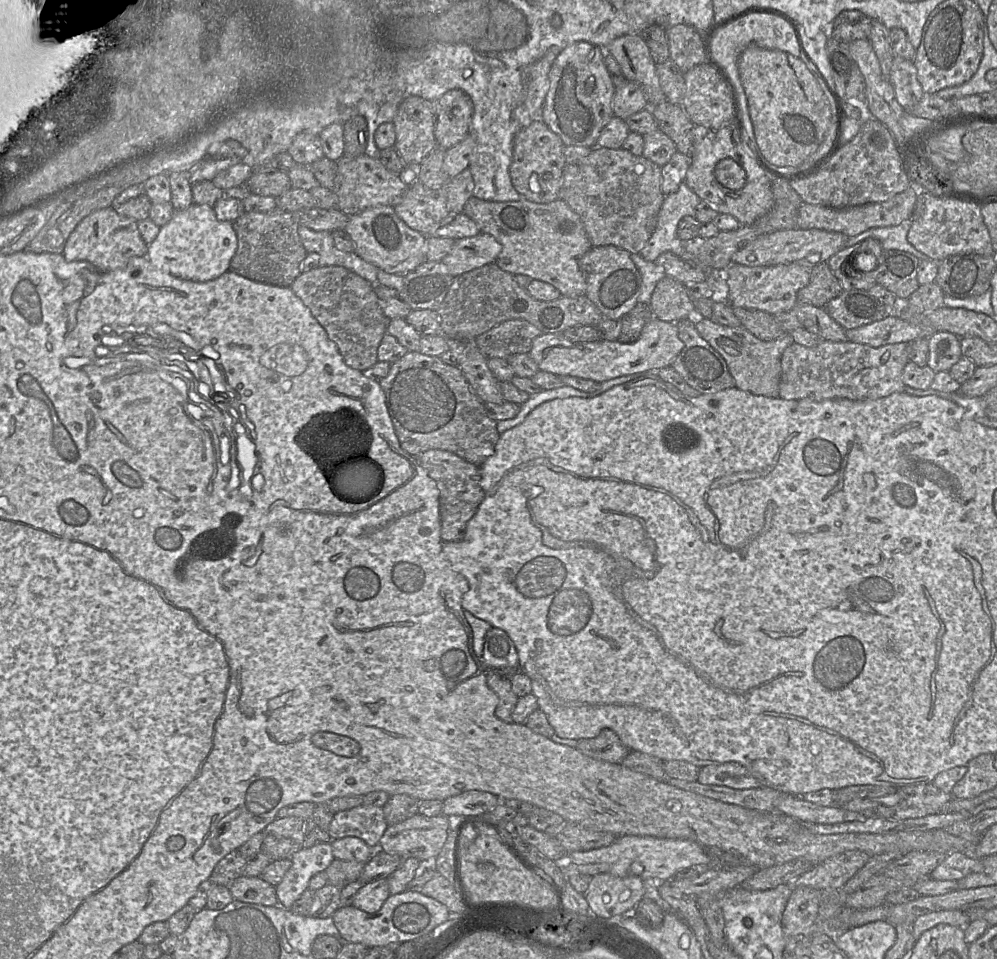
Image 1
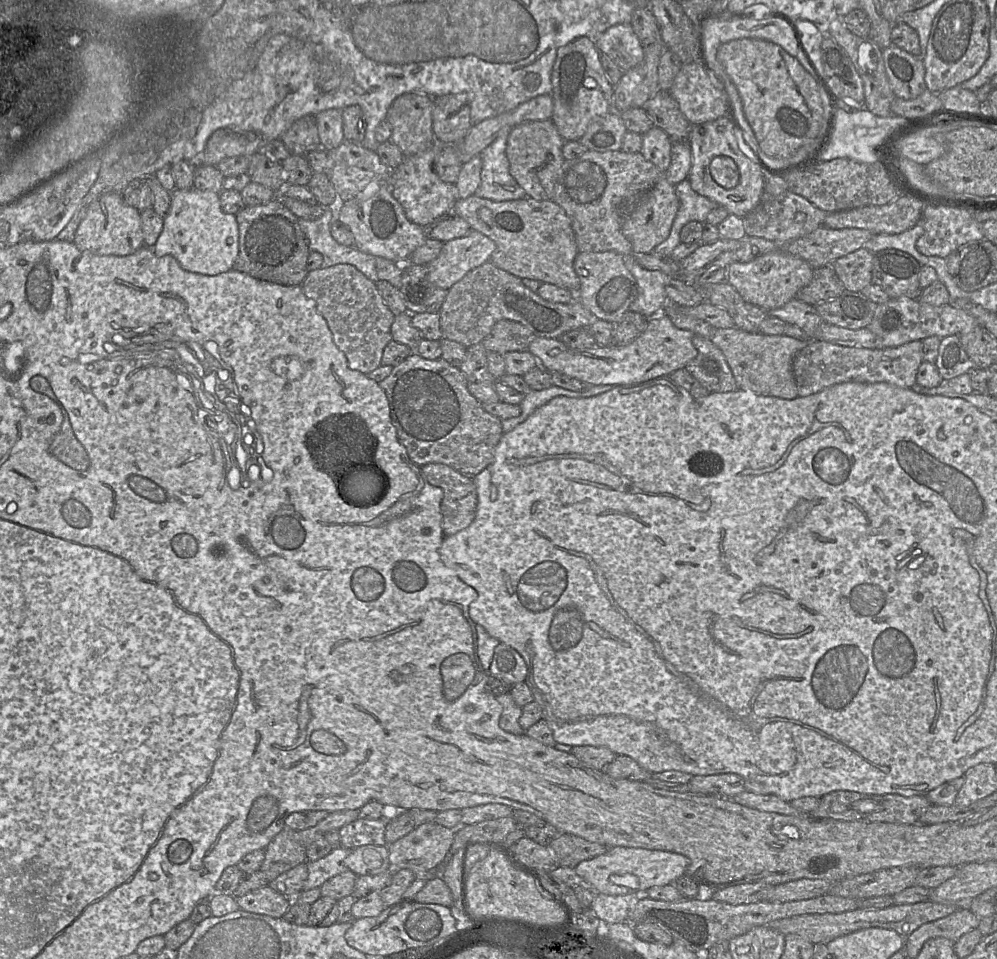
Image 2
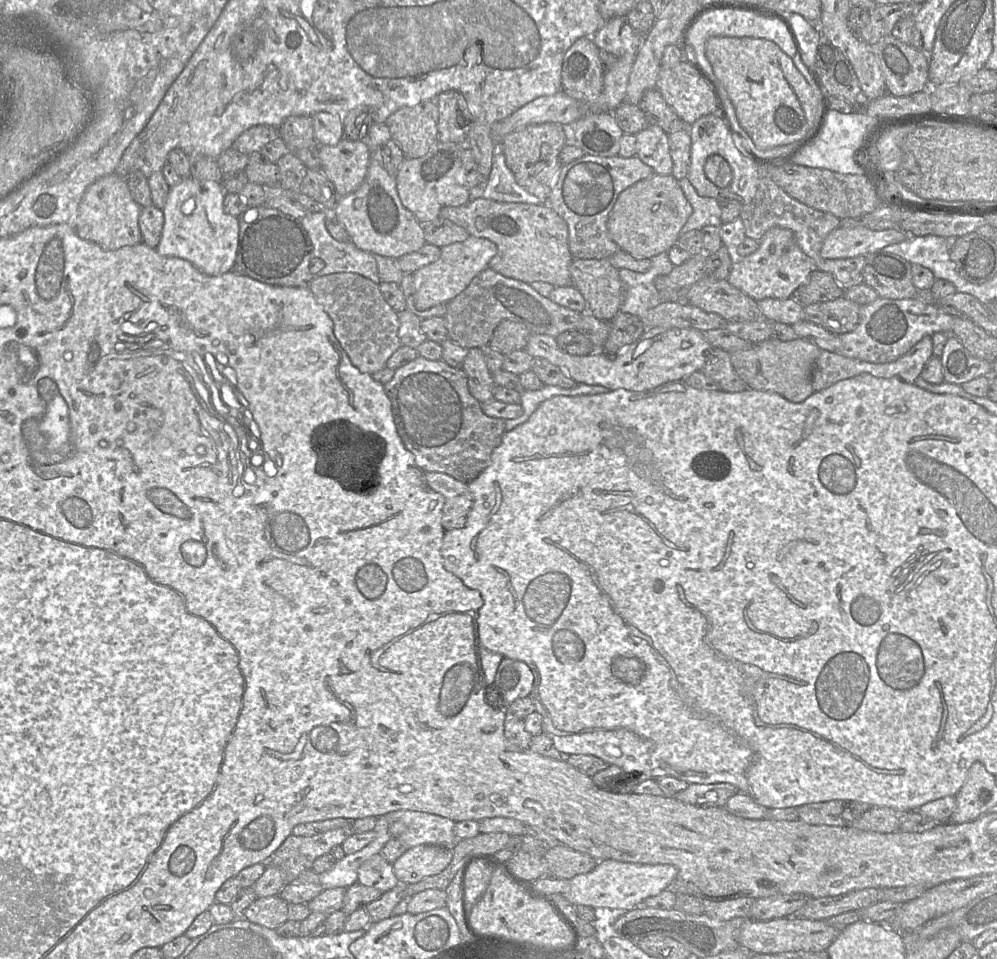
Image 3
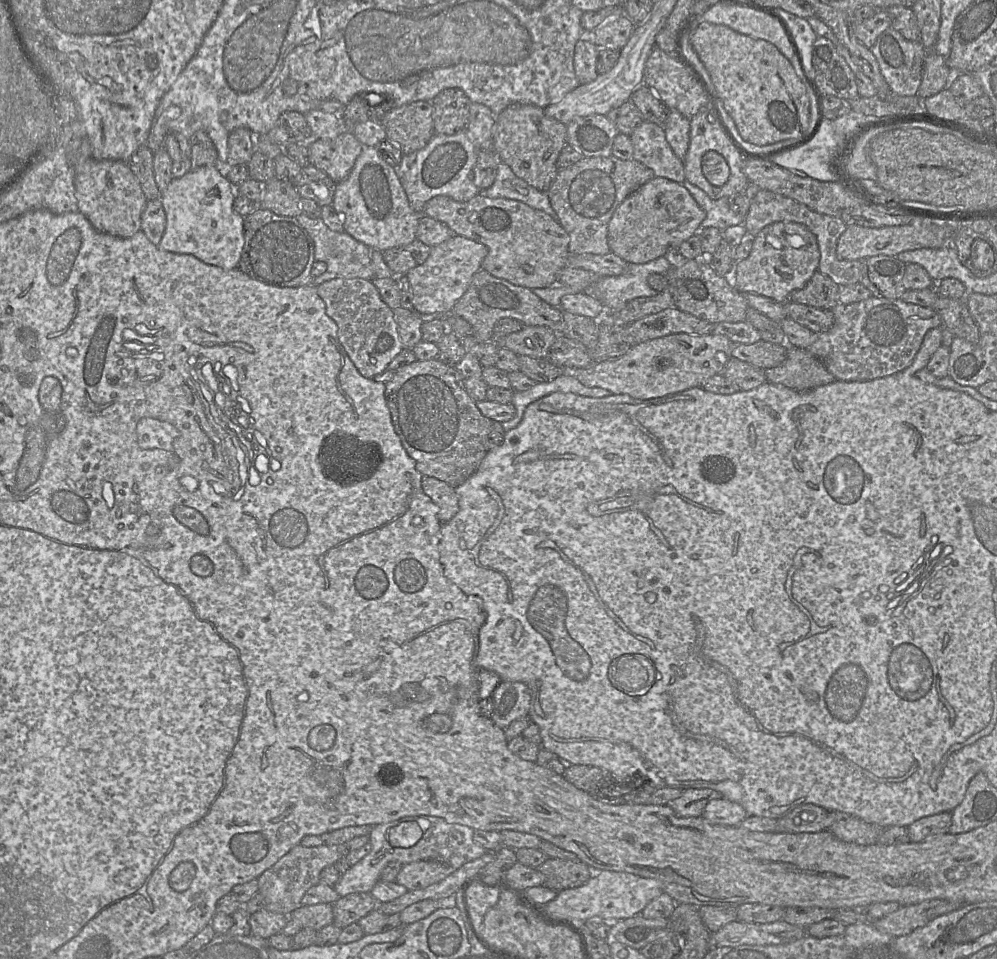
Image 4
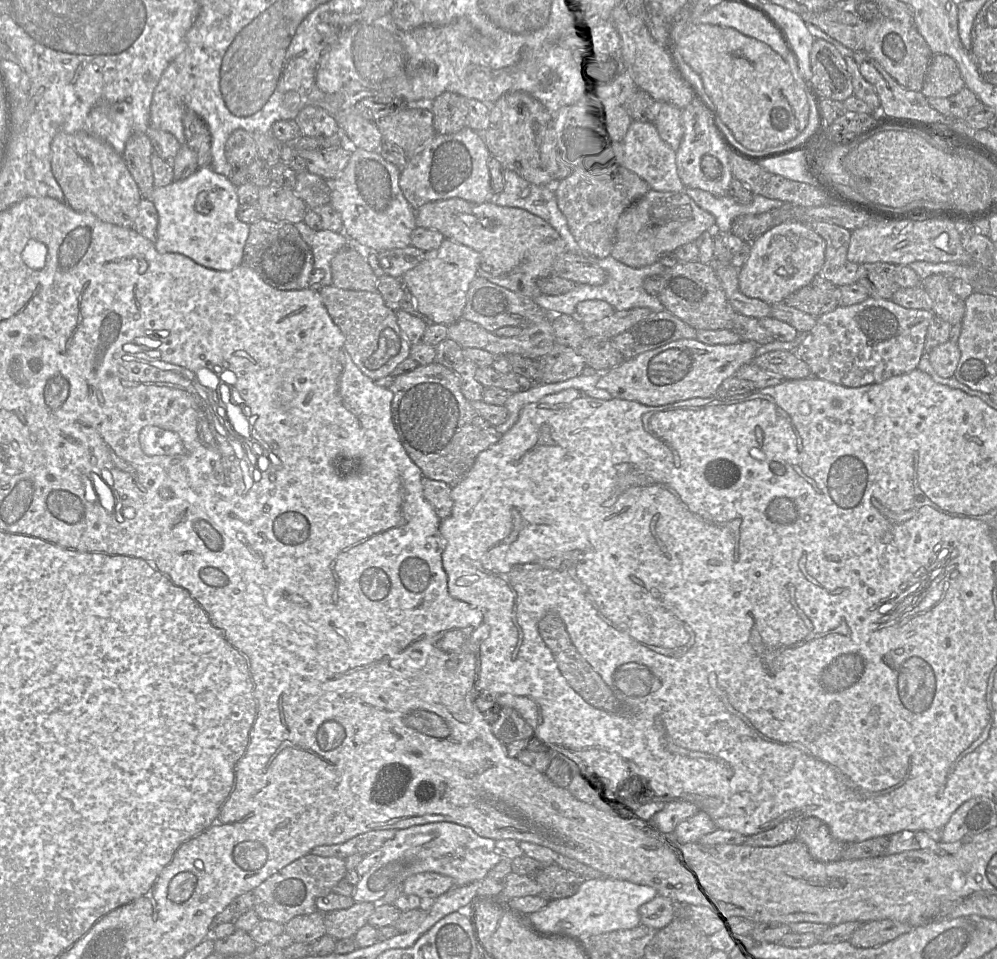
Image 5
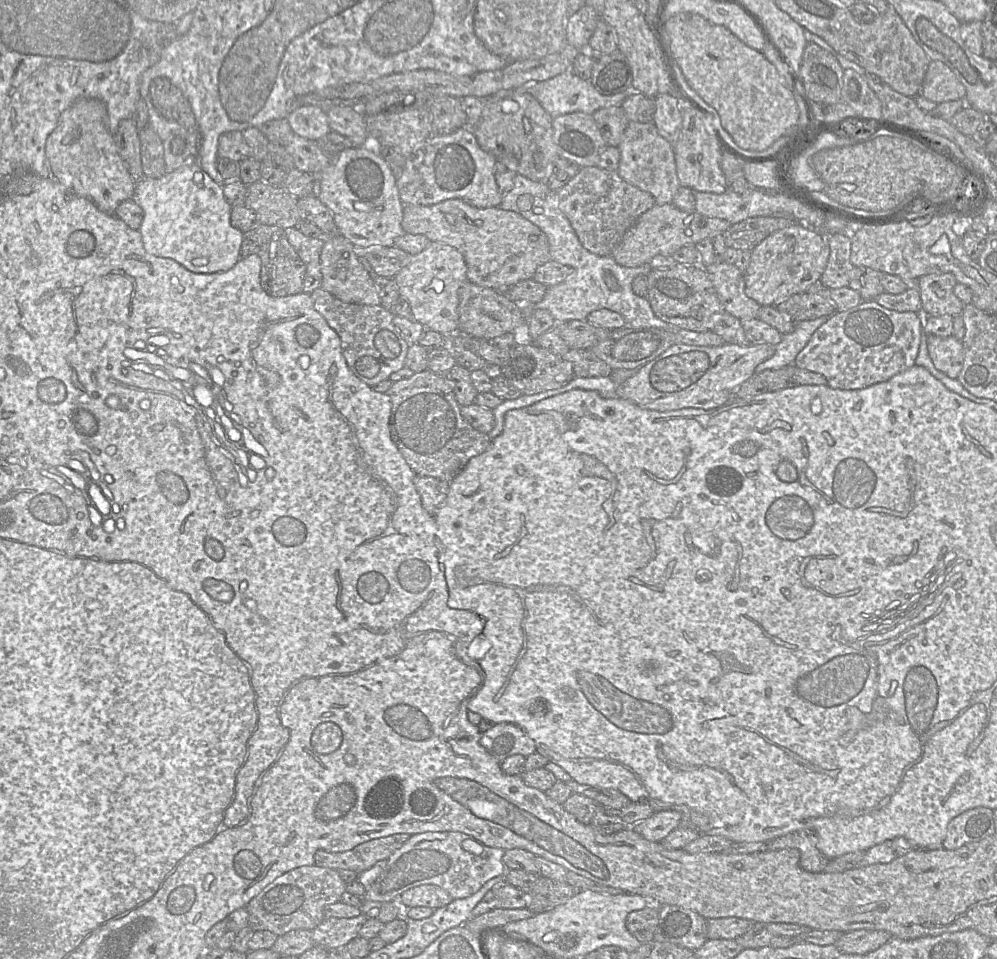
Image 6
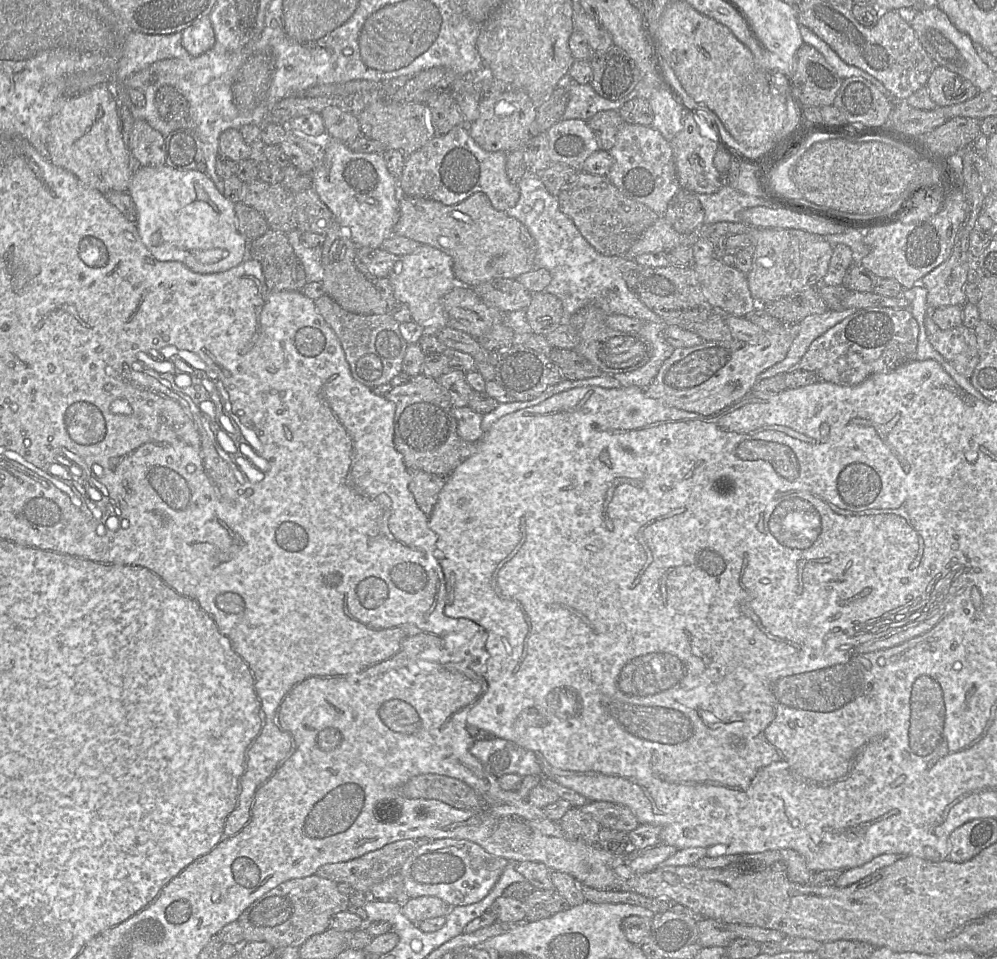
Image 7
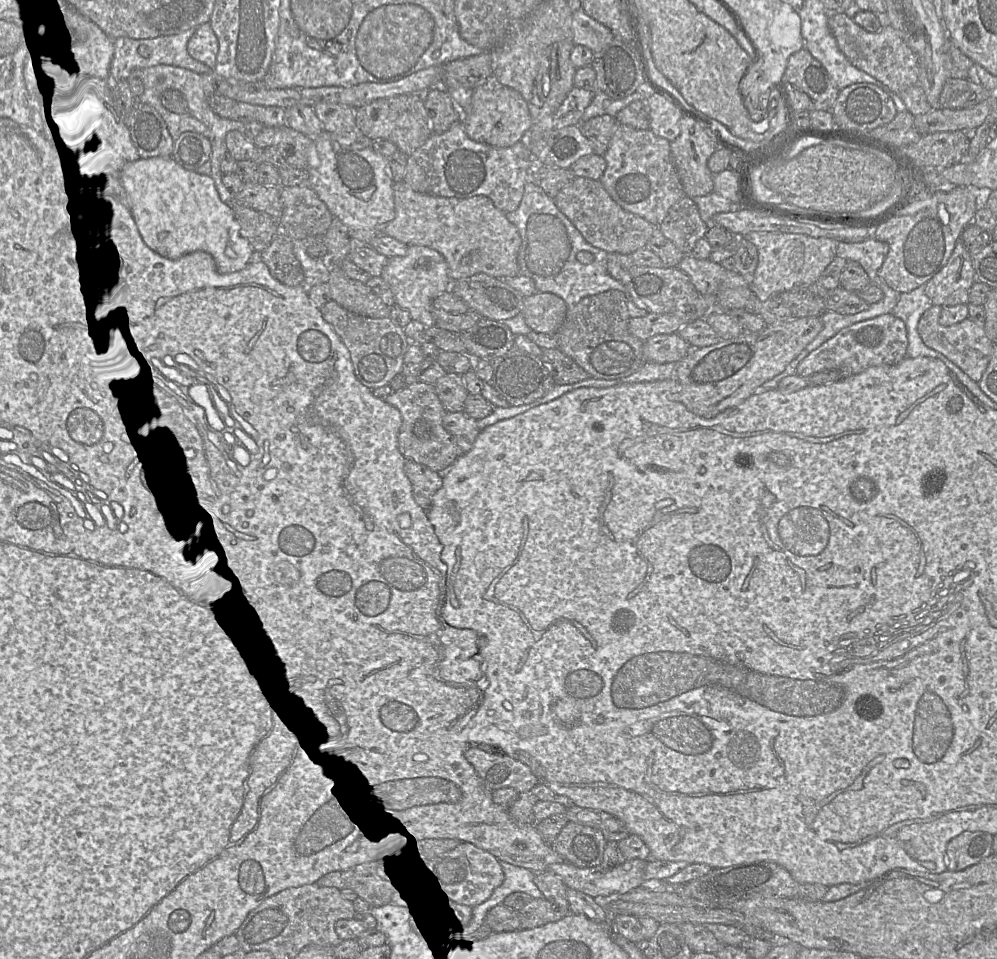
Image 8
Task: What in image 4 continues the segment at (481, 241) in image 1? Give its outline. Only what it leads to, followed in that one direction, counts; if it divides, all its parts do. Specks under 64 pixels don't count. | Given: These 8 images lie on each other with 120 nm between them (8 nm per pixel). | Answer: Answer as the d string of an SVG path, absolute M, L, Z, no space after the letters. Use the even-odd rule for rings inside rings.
M458 235L432 247L427 261L406 274L412 288L415 309L424 314L451 313L454 305L469 288L474 275L482 269L487 254L488 248L484 244Z

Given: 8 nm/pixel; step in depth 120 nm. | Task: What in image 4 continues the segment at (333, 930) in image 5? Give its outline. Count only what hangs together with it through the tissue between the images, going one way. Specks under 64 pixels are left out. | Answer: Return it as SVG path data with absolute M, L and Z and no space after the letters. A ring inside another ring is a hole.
M367 892L340 896L333 904L333 923L343 929L354 922L358 922L376 909L378 904L377 900Z

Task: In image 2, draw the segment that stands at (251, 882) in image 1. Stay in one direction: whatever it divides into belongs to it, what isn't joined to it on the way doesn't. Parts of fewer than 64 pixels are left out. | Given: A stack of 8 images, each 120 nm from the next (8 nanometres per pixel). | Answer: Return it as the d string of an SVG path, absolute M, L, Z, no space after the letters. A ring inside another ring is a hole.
M266 885L236 897L236 902L239 909L273 918L282 918L291 904L291 899Z

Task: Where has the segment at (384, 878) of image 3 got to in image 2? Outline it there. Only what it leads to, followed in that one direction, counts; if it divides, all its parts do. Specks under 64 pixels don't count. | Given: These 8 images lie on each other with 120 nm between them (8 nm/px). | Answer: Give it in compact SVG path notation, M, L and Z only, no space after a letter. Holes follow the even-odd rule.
M363 845L350 849L345 865L357 876L387 872L391 870L388 846Z

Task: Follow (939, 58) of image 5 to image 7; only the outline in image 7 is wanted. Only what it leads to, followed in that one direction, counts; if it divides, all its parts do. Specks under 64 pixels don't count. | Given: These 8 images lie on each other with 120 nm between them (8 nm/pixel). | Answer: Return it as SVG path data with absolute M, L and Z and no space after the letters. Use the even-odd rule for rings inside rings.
M940 65L933 69L926 88L930 98L938 107L965 102L979 93L970 81Z

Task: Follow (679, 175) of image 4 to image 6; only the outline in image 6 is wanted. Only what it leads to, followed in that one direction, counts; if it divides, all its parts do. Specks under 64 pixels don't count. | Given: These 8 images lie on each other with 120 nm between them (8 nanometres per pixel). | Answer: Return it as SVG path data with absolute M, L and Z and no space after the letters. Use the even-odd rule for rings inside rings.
M629 121L617 147L620 151L619 176L627 183L650 193L656 204L672 203L681 187L676 174L673 144L658 133L655 124Z

